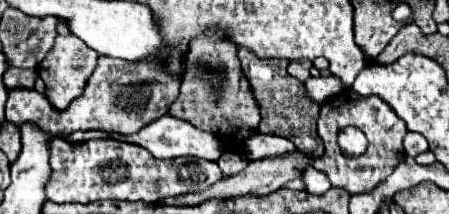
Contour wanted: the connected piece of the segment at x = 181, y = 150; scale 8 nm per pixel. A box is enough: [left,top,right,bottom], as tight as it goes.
[65,114,223,162]

